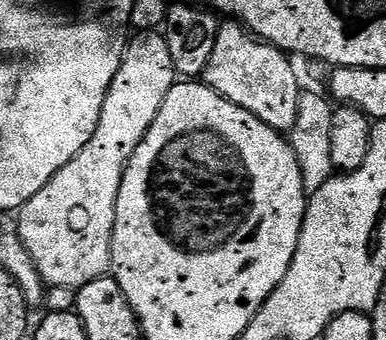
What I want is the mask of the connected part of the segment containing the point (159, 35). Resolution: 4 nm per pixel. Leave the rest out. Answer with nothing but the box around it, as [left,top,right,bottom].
[18,32,177,290]

